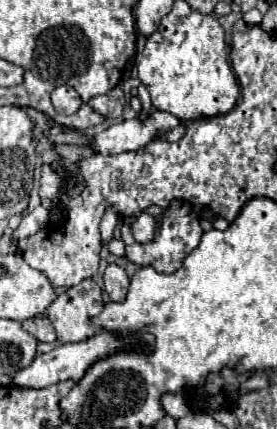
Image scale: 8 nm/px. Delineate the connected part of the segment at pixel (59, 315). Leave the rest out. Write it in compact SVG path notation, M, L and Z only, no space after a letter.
M83 279L79 285L57 295L47 317L55 327L57 339L63 343L77 343L93 337L101 329L91 323L91 317L103 311L101 287L93 279Z

